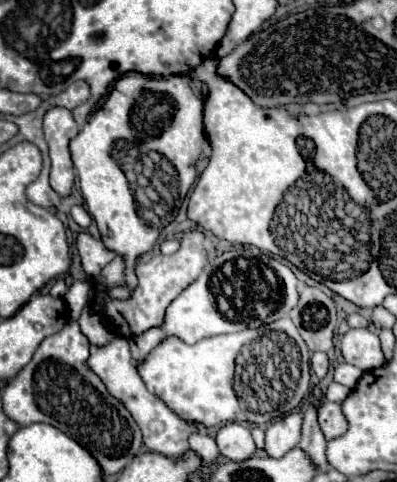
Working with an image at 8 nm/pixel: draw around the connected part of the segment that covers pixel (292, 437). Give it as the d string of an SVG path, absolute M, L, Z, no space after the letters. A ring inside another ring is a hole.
M293 412L265 430L265 452L271 458L283 458L291 448L299 444L301 438L301 414Z

